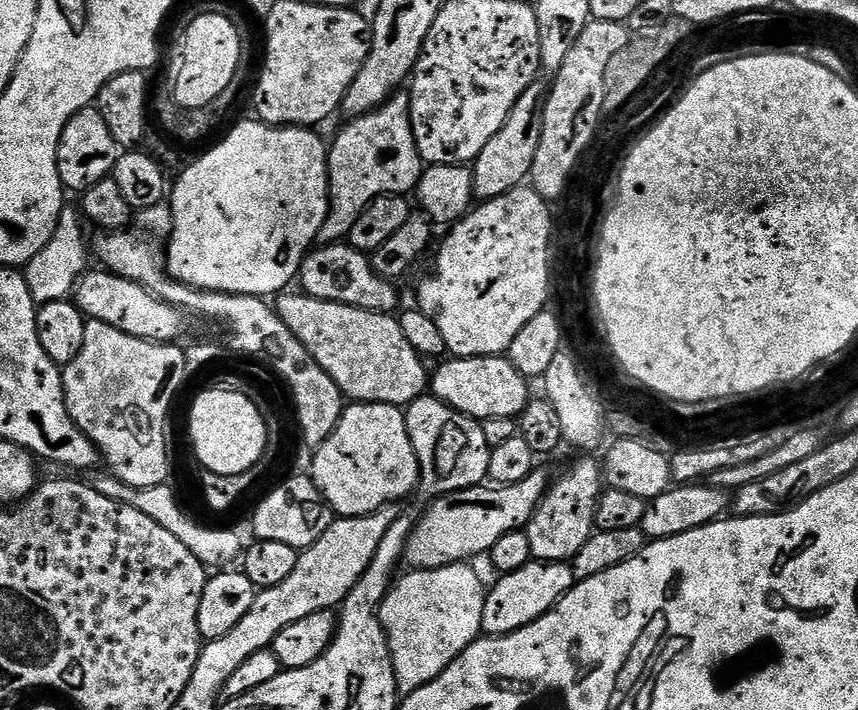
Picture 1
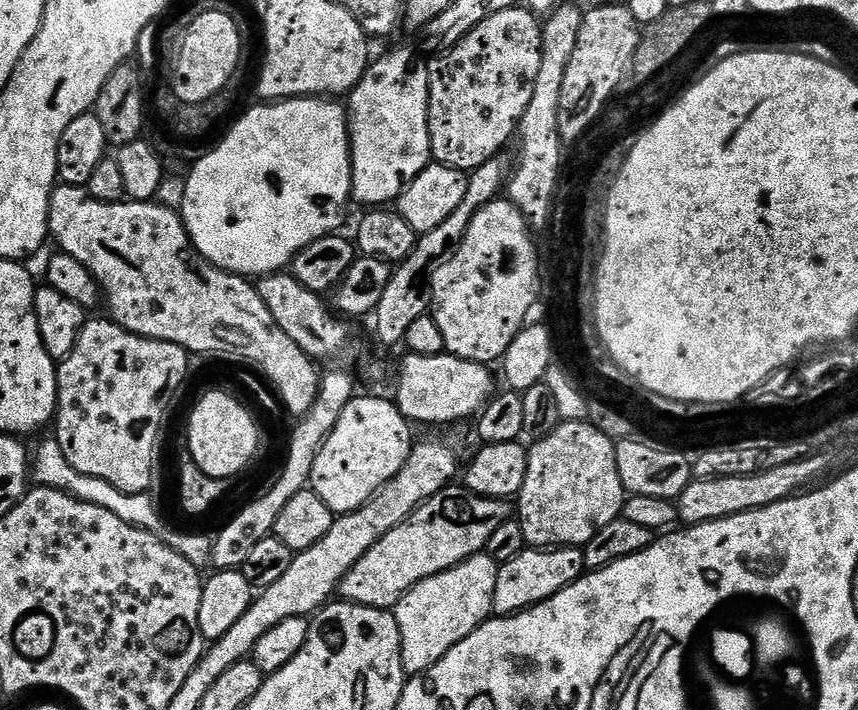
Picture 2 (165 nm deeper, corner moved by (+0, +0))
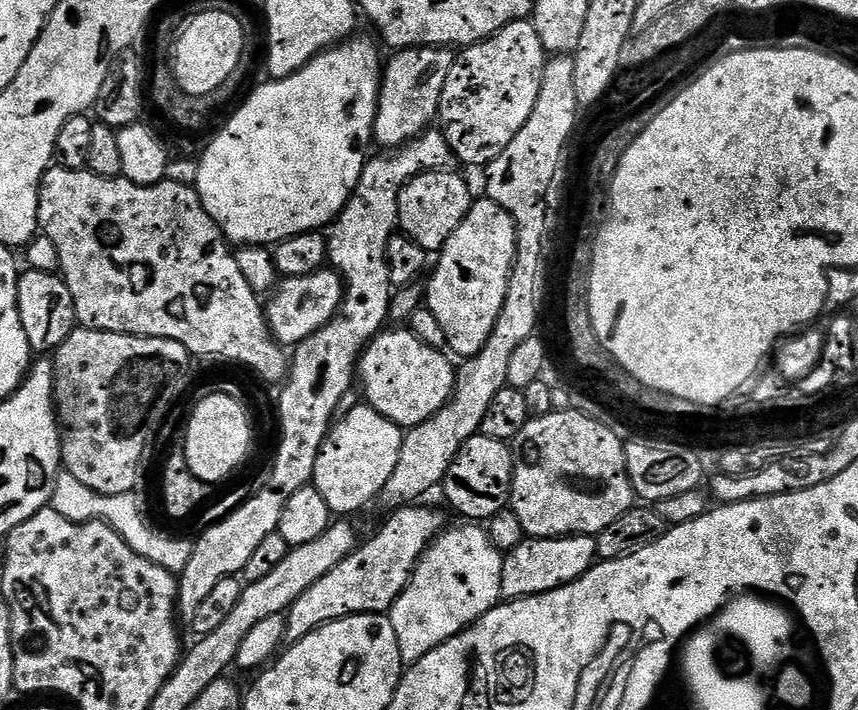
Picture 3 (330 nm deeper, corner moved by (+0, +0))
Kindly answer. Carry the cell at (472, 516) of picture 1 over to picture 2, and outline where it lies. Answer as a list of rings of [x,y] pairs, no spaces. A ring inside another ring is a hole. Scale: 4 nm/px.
[[[463,486],[446,487],[418,506],[410,518],[394,526],[390,534],[382,534],[382,538],[354,562],[346,578],[342,578],[339,599],[371,608],[395,609],[397,602],[418,582],[450,570],[471,556],[481,555],[498,526],[502,526],[513,512],[509,501],[479,496]]]

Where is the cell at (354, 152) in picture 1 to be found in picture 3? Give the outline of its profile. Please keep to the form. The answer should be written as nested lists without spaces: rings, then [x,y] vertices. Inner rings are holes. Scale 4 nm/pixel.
[[[439,46],[430,48],[405,48],[397,51],[396,56],[392,61],[385,63],[382,68],[382,75],[380,78],[380,97],[378,98],[378,106],[376,107],[376,117],[374,118],[374,126],[372,127],[372,139],[378,145],[381,144],[381,149],[391,150],[394,148],[401,148],[409,140],[413,140],[415,136],[420,136],[423,132],[429,131],[433,127],[434,121],[437,119],[440,111],[440,99],[442,98],[442,86],[446,86],[446,74],[450,74],[450,66],[454,59],[453,53],[449,49]]]

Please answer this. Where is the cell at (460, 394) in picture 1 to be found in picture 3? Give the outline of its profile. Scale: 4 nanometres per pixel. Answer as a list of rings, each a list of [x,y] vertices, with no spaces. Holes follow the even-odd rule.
[[[396,326],[393,332],[385,330],[364,349],[364,354],[360,357],[358,380],[362,385],[363,399],[369,408],[378,410],[378,414],[390,418],[390,422],[399,424],[401,429],[418,426],[426,422],[426,418],[438,414],[438,410],[442,410],[442,406],[446,406],[451,398],[456,385],[456,368],[451,362],[453,363],[441,349],[426,346],[426,342],[419,340],[407,327]]]

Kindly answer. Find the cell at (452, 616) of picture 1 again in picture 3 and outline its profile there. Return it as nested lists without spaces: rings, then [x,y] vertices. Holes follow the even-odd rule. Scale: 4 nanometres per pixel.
[[[479,523],[461,525],[461,528],[449,527],[439,533],[435,542],[428,545],[412,571],[410,582],[387,613],[405,665],[411,666],[426,658],[430,650],[478,623],[490,609],[501,603],[505,553],[499,552],[494,542],[490,542],[487,531]]]

